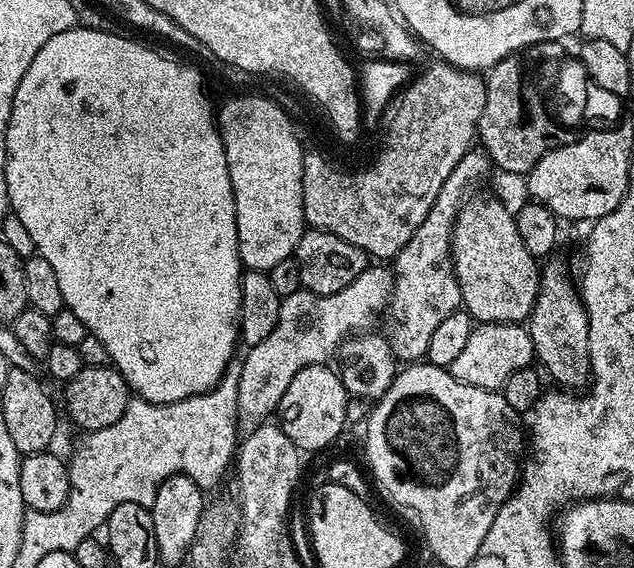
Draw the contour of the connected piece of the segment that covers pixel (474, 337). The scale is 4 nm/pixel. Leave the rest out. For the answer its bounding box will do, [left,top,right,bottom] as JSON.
[446,323,533,391]

